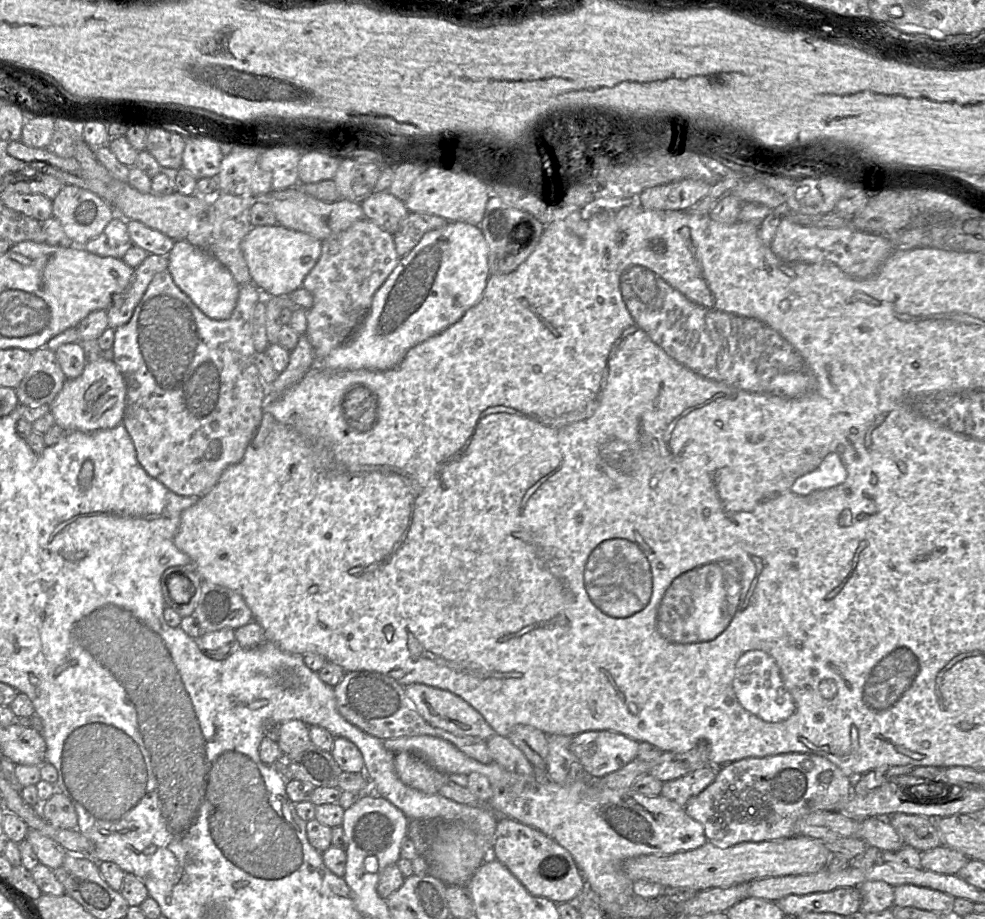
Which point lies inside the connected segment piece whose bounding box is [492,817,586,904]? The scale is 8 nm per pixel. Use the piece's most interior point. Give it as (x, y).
(546, 869)

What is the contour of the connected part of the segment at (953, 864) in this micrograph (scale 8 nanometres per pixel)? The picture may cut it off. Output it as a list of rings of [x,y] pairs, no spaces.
[[[945,845],[921,854],[922,868],[940,874],[956,874],[969,860],[963,853]]]

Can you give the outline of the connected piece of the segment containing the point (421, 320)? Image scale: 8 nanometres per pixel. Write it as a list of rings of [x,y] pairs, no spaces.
[[[448,221],[445,226],[424,234],[420,242],[400,258],[397,266],[374,294],[367,315],[351,337],[326,358],[318,360],[317,364],[331,371],[392,369],[400,364],[410,349],[442,333],[479,303],[488,279],[488,247],[479,225]]]

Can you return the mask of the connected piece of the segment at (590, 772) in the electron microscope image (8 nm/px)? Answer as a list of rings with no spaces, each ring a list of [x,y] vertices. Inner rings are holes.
[[[589,731],[574,736],[570,750],[588,777],[601,779],[637,759],[639,742],[612,731]]]

